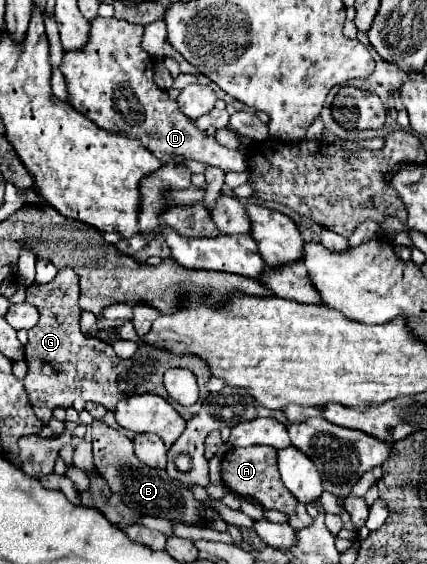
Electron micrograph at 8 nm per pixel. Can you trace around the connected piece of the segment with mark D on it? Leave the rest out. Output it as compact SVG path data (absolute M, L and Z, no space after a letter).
M96 17L88 45L82 51L64 53L60 65L68 87L68 103L100 129L140 139L164 163L194 159L222 171L246 171L248 165L240 151L230 151L214 135L200 131L194 121L180 113L176 101L154 83L154 61L140 47L142 33L142 25L132 25L116 17Z

